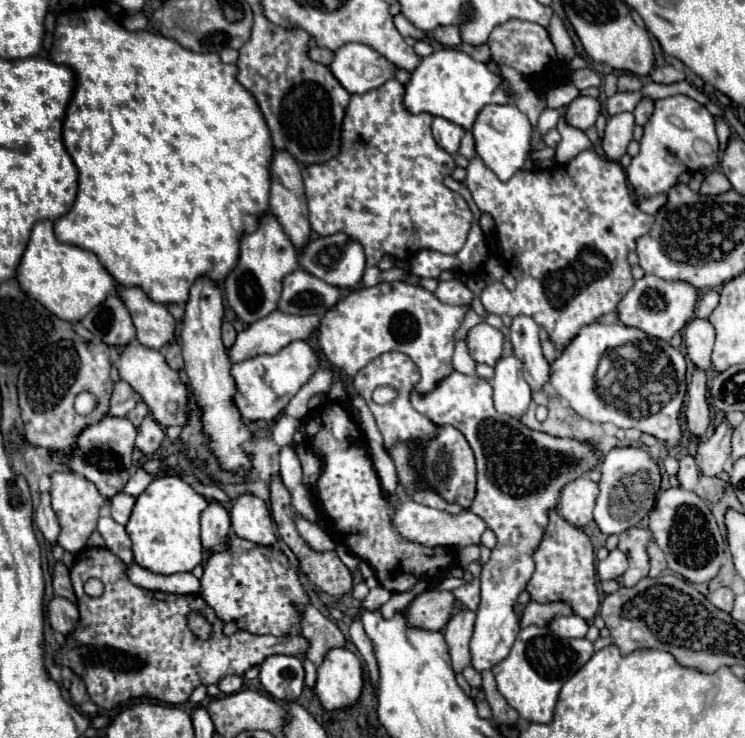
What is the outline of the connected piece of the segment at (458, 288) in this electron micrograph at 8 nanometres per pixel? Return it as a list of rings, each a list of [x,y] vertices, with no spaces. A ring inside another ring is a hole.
[[[439,280],[433,294],[445,304],[471,304],[473,300],[471,290],[461,280],[447,280],[447,282]]]

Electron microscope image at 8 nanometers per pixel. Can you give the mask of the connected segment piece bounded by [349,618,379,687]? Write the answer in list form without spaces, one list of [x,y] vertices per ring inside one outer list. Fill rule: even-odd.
[[[353,619],[349,626],[349,634],[352,643],[364,658],[365,665],[372,684],[376,687],[379,679],[379,668],[375,658],[372,643],[365,634],[361,621]]]

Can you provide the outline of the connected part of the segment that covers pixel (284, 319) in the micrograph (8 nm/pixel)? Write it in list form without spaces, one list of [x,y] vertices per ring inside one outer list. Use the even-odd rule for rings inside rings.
[[[275,310],[239,332],[233,348],[229,348],[227,354],[233,362],[259,354],[275,354],[295,340],[307,340],[317,328],[319,316],[291,316]]]

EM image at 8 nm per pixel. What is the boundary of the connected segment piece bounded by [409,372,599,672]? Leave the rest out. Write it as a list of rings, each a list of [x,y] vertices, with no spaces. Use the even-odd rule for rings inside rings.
[[[453,372],[431,392],[419,394],[411,390],[409,400],[417,412],[429,416],[435,424],[449,424],[463,432],[477,458],[477,496],[469,510],[481,516],[495,532],[497,546],[481,572],[481,602],[471,638],[471,662],[479,672],[491,670],[509,656],[515,636],[521,630],[515,604],[535,572],[533,552],[543,540],[549,510],[557,508],[565,484],[597,468],[599,450],[591,442],[529,430],[517,418],[499,414],[493,406],[491,384],[477,374],[465,376]]]

